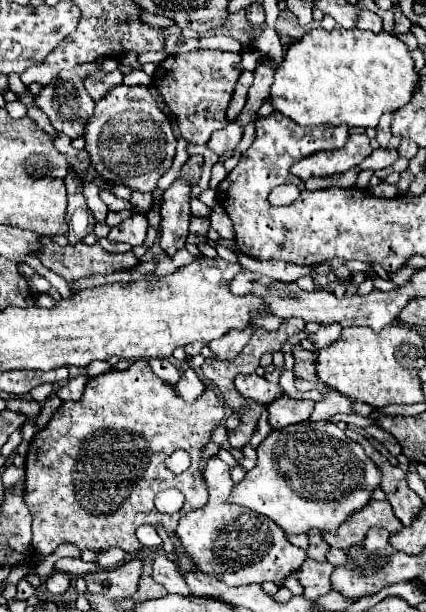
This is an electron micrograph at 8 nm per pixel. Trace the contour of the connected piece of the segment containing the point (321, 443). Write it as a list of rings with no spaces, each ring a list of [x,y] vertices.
[[[331,420],[291,424],[273,430],[257,448],[257,466],[233,488],[231,502],[269,516],[287,534],[307,534],[309,530],[335,532],[347,518],[365,508],[373,500],[373,490],[381,486],[381,470],[363,452],[363,448],[349,440],[345,432]]]

